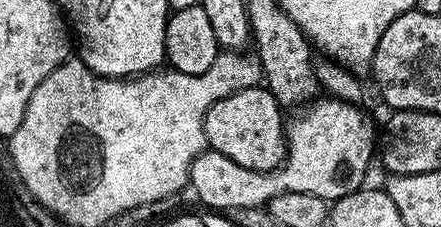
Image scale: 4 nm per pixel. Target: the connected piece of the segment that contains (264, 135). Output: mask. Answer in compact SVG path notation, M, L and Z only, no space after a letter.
M259 86L244 87L241 91L229 90L222 97L222 101L210 105L210 109L206 113L204 132L208 138L208 147L211 150L222 153L226 157L230 157L230 161L238 161L238 165L242 165L246 169L272 171L275 167L283 163L284 157L288 153L286 119L280 116L282 114L282 108L277 103L276 98L268 92L267 86Z

